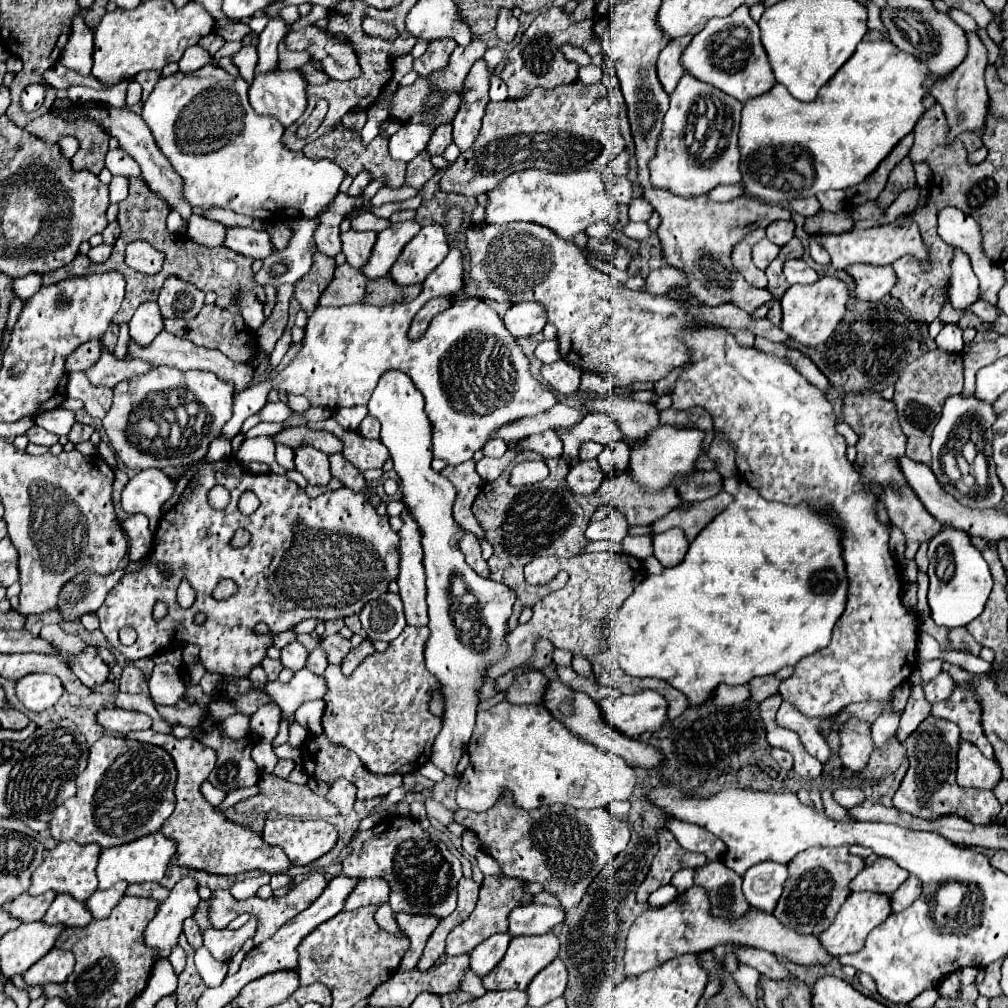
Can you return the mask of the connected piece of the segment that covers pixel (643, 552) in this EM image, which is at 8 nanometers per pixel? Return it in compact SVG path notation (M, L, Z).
M625 535L621 541L621 549L637 559L645 559L653 553L653 537L651 535Z

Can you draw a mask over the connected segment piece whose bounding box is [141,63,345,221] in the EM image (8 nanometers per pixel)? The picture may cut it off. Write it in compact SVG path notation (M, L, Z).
M205 65L195 73L173 73L161 77L143 105L143 117L157 147L185 179L185 199L193 207L221 207L263 221L285 221L291 217L315 217L339 191L345 171L331 159L309 159L303 151L289 151L281 145L283 125L275 117L261 117L247 99L249 85L243 77L231 77L219 65Z

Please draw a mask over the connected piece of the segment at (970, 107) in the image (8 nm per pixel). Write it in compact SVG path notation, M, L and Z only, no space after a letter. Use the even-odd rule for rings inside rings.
M967 33L967 39L969 39L969 53L963 59L963 63L947 79L937 79L929 87L931 95L937 99L937 103L943 105L943 111L947 115L947 123L951 127L949 141L951 137L957 137L965 131L975 131L975 133L981 131L981 127L985 125L987 107L989 107L989 97L987 97L987 87L985 87L985 77L983 77L985 67L987 67L987 49L977 33Z

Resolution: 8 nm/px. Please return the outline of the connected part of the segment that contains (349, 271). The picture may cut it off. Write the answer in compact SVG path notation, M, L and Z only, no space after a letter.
M343 263L335 269L335 277L321 295L319 305L343 307L343 305L361 303L367 295L367 283L369 279L359 269L353 269L351 265Z

